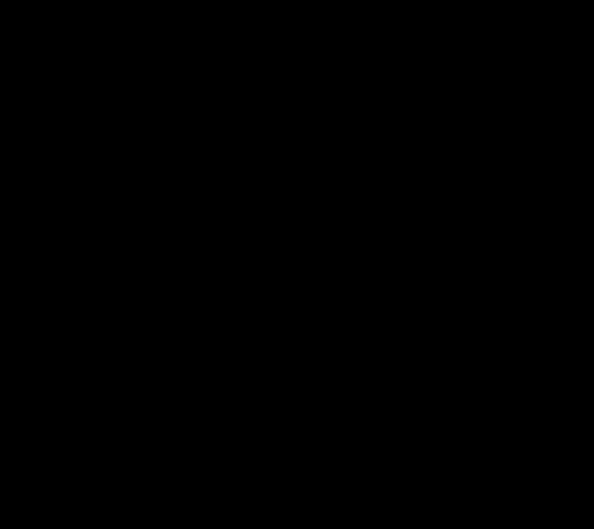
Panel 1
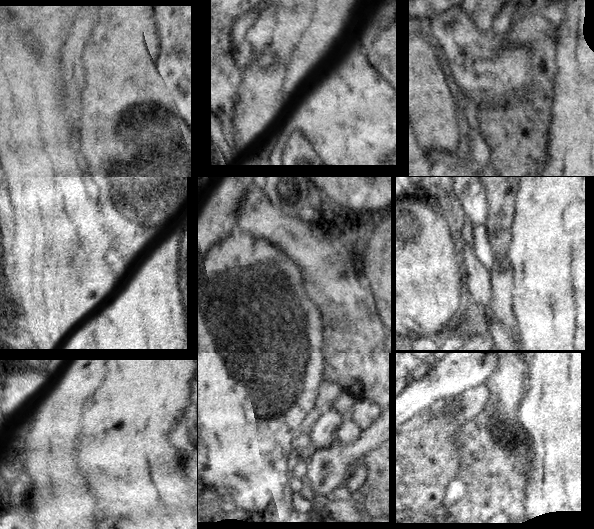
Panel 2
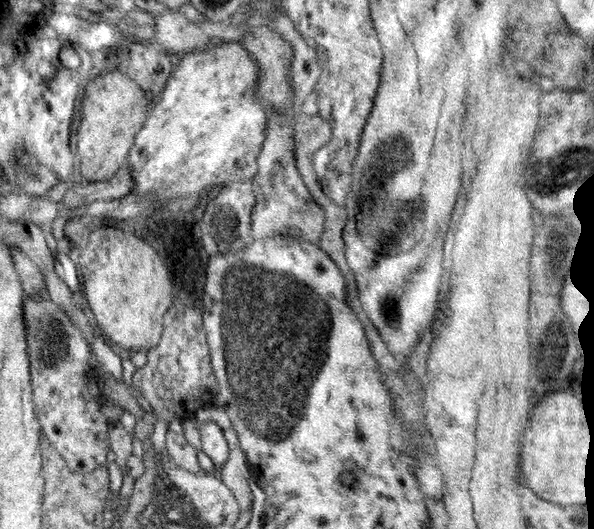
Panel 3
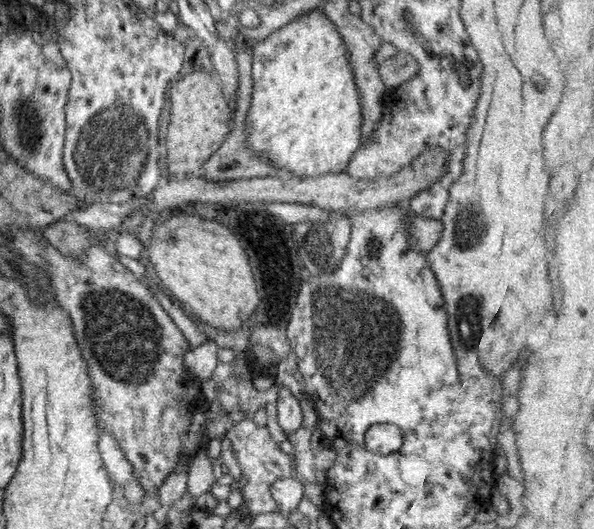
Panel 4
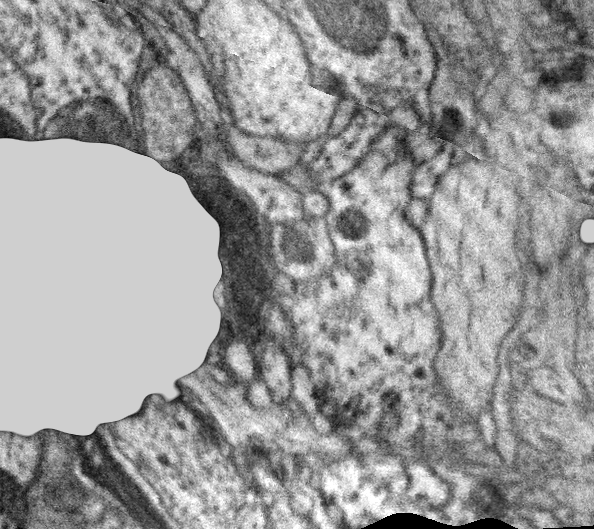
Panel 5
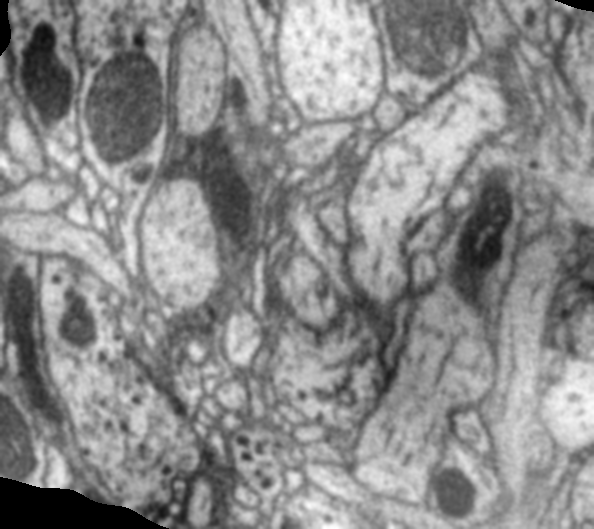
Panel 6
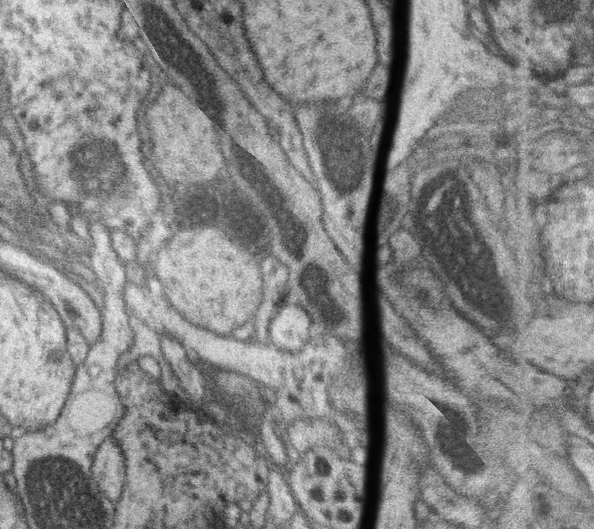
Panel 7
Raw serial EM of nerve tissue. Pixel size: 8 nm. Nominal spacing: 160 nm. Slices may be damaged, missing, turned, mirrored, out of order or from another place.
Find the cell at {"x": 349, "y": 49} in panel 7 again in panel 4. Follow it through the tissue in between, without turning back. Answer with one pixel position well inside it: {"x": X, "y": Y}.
{"x": 304, "y": 118}

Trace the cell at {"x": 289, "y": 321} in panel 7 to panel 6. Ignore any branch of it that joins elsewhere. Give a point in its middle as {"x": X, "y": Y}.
{"x": 242, "y": 330}

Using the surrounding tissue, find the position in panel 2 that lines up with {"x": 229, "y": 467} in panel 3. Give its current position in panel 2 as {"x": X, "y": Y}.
{"x": 318, "y": 430}

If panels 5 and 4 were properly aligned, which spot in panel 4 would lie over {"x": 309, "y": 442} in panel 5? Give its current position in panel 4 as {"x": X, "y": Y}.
{"x": 306, "y": 435}

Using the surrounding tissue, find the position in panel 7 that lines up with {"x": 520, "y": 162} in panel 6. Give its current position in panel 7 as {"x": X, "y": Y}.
{"x": 462, "y": 102}

